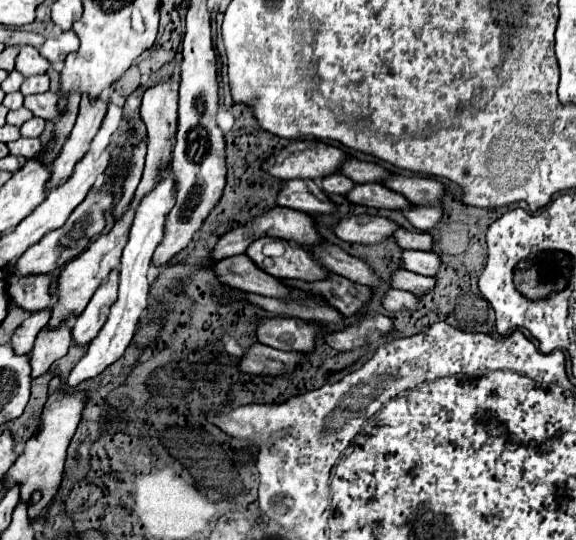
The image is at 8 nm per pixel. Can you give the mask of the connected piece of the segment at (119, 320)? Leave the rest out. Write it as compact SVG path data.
M171 167L167 169L165 177L159 181L159 185L141 199L141 205L137 207L135 213L135 221L131 225L131 233L129 233L129 241L123 249L123 257L121 257L121 277L119 277L119 299L113 303L111 313L107 323L103 325L103 329L99 331L97 339L93 339L89 343L89 349L85 353L85 357L73 367L73 371L67 377L67 385L69 387L77 387L81 381L99 375L105 367L109 367L113 361L117 361L127 345L133 339L133 333L137 329L137 323L143 315L143 311L147 309L149 303L149 281L147 281L147 271L149 271L149 263L153 257L155 247L159 245L159 241L163 239L163 229L165 229L165 215L169 213L171 205L175 203L173 199L173 175L171 175Z

